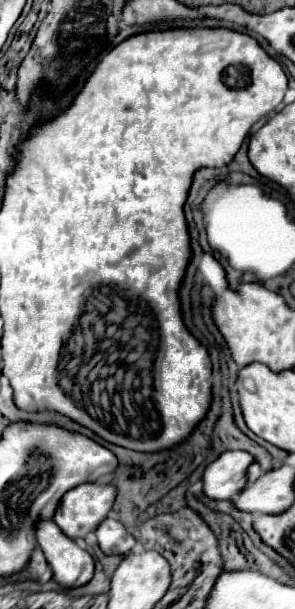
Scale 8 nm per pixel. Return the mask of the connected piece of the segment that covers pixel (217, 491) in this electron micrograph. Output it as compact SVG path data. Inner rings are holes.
M223 452L203 470L203 494L211 500L235 500L239 488L247 484L247 468L253 456L247 452Z

